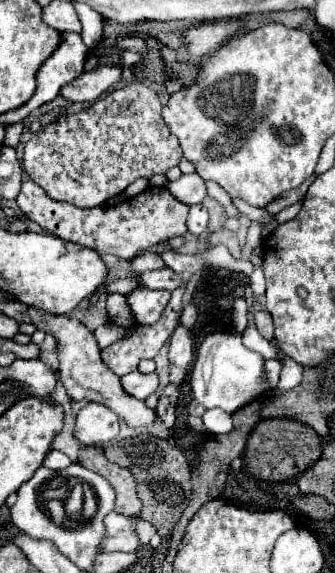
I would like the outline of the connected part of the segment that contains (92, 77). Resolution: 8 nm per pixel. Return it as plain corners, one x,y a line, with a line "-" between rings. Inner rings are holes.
99,66
91,72
83,72
75,82
69,82
59,92
69,102
95,102
107,90
119,86
121,68
115,66

